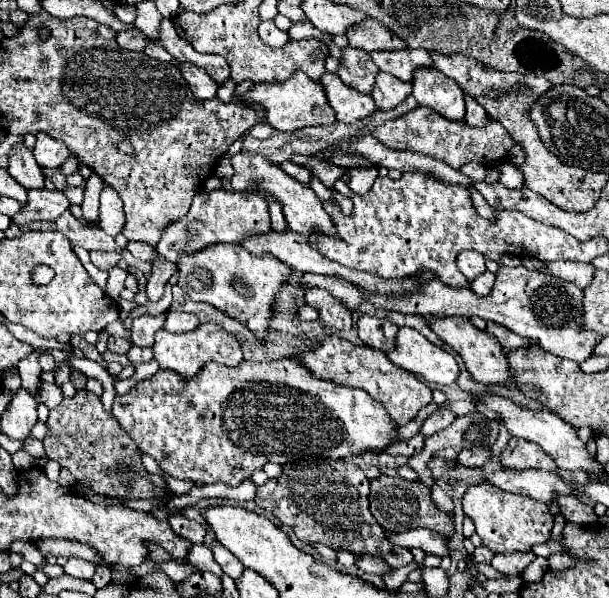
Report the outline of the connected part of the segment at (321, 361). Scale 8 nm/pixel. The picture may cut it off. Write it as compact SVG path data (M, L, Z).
M326 336L320 342L320 350L298 354L298 360L306 368L310 368L310 372L314 372L314 376L318 378L334 380L336 384L346 384L346 386L356 386L366 390L374 400L378 400L388 410L388 414L396 420L398 426L410 422L420 408L432 402L432 388L416 380L412 374L406 374L406 370L394 366L384 352L366 346L356 346L340 336Z

